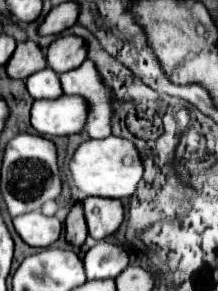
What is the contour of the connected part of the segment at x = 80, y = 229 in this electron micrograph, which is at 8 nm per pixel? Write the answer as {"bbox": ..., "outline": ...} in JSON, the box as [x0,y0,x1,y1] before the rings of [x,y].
{"bbox":[65,205,87,247],"outline":[[[75,205],[65,219],[65,239],[75,247],[81,247],[87,239],[87,225],[81,205]]]}

